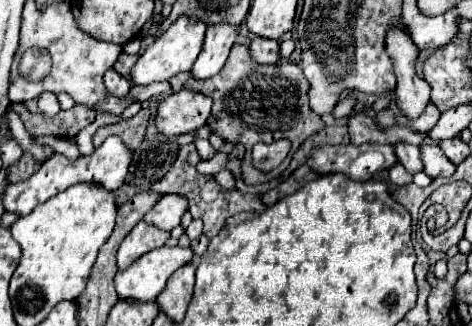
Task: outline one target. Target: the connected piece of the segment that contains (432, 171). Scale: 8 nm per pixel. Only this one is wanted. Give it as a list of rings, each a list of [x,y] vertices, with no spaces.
[[[421,146],[421,158],[425,164],[425,174],[431,178],[449,178],[455,172],[455,164],[441,154],[439,146]]]

